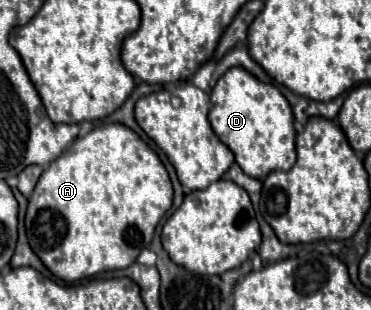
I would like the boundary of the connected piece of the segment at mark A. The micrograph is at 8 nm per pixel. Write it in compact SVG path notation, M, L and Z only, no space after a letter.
M102 124L102 126L96 126L90 134L82 136L82 138L76 138L60 158L56 158L46 170L44 174L40 176L30 200L28 200L28 214L26 214L26 232L28 232L28 240L30 240L30 246L32 250L36 252L36 256L46 264L46 268L60 280L64 282L78 282L78 280L84 280L84 278L90 278L98 272L106 272L106 270L118 270L118 268L128 268L136 258L138 254L148 248L148 244L152 242L152 236L154 236L154 230L160 222L160 218L170 210L172 206L172 182L168 178L168 170L166 166L162 164L162 160L158 158L158 154L134 132L130 130L128 126L124 124Z

